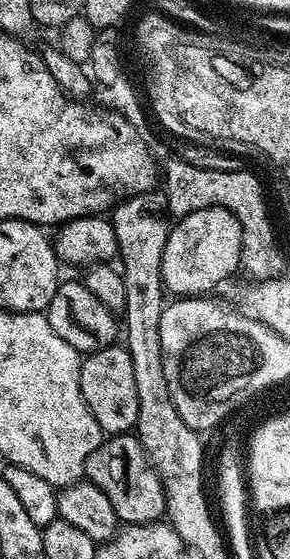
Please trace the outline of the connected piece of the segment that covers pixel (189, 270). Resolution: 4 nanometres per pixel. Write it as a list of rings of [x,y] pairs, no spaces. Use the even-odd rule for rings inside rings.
[[[220,206],[201,208],[178,219],[167,231],[163,253],[163,285],[175,296],[207,296],[231,273],[240,269],[243,261],[241,224],[233,212]]]

